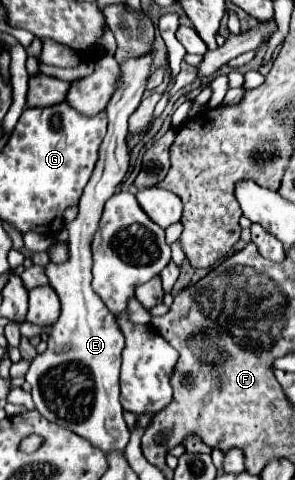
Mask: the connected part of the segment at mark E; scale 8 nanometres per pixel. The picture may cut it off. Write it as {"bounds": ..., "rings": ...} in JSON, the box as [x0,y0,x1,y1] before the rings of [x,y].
{"bounds":[25,54,151,450],"rings":[[[151,54],[133,58],[121,66],[123,80],[117,86],[111,102],[107,104],[109,132],[99,148],[99,160],[93,176],[79,198],[79,214],[67,224],[69,230],[69,260],[65,264],[47,264],[45,272],[51,288],[61,300],[61,316],[49,330],[47,350],[37,354],[25,380],[31,384],[33,402],[39,414],[47,420],[73,430],[87,438],[93,446],[107,450],[123,450],[129,442],[129,430],[123,420],[119,402],[119,366],[125,348],[123,332],[117,318],[107,310],[103,300],[91,288],[91,234],[95,234],[105,202],[115,194],[117,186],[125,180],[129,170],[129,148],[125,144],[127,120],[139,106],[145,84],[149,78]]]}

